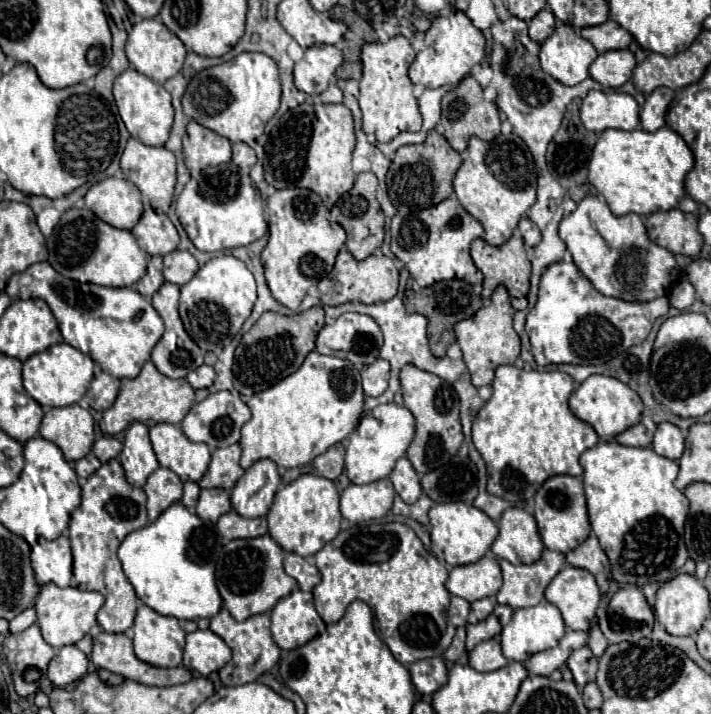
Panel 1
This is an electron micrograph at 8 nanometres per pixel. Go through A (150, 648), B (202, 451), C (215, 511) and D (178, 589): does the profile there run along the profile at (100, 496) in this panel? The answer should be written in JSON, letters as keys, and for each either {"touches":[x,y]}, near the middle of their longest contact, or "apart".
{"A":{"touches":[134,616]},"B":"apart","C":"apart","D":{"touches":[122,566]}}

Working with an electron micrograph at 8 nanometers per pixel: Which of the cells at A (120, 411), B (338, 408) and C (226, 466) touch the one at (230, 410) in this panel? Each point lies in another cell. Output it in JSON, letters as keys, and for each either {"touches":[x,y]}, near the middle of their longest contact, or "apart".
{"A":{"touches":[186,413]},"B":{"touches":[247,421]},"C":{"touches":[224,446]}}

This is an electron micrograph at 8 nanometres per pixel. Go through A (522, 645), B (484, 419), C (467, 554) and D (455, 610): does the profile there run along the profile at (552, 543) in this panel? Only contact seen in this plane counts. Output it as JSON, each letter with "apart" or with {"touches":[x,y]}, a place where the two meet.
{"A":"apart","B":{"touches":[555,475]},"C":"apart","D":"apart"}

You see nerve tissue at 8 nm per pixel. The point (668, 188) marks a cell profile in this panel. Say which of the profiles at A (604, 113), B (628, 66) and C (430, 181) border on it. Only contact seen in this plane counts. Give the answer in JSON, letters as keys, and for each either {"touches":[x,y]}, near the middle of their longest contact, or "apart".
{"A":{"touches":[619,129]},"B":"apart","C":"apart"}

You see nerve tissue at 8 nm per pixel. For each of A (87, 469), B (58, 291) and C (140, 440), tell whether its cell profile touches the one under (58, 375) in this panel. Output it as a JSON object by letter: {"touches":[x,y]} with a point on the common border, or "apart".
{"A":"apart","B":{"touches":[82,352]},"C":"apart"}

